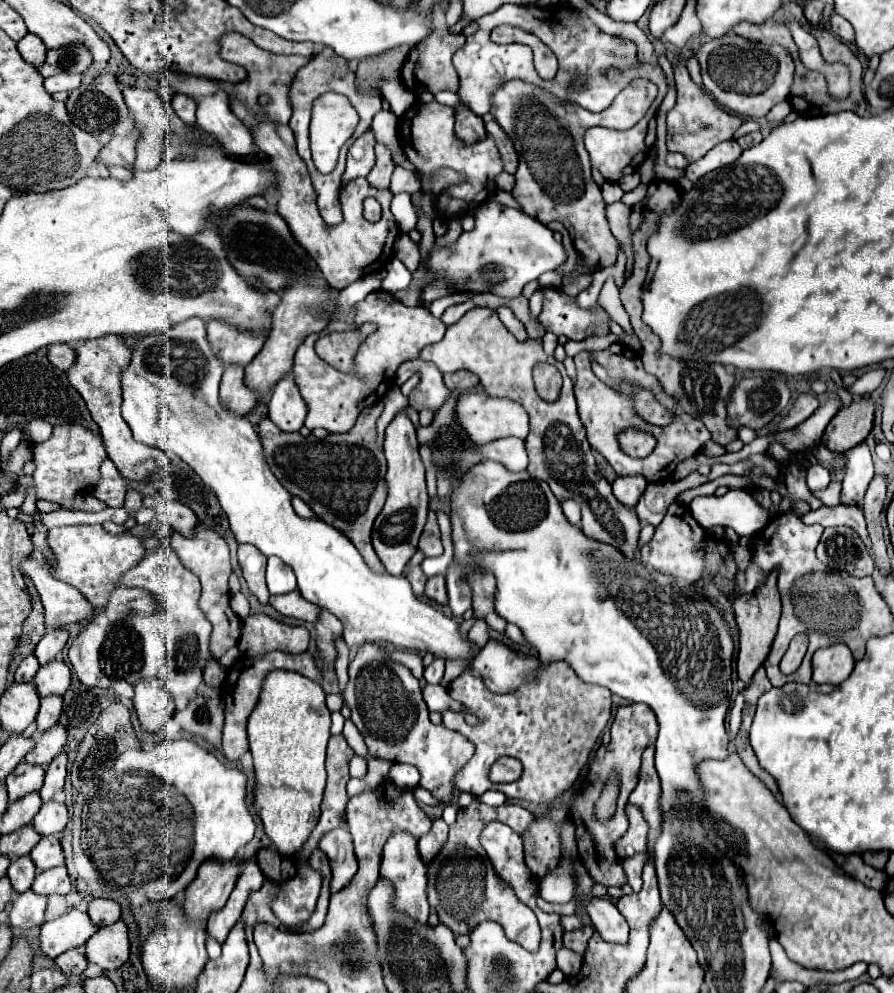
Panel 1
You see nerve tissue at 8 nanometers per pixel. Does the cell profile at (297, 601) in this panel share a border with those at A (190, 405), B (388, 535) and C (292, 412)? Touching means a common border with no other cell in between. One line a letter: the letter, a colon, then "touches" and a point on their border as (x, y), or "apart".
A: touches (307, 599)
B: apart
C: apart

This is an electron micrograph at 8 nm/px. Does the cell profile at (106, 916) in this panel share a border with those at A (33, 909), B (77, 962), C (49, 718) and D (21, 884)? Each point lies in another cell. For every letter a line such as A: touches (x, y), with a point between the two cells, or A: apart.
A: apart
B: apart
C: apart
D: apart

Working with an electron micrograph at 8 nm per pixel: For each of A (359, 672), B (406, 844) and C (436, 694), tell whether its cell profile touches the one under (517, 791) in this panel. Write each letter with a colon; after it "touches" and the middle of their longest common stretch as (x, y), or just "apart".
A: touches (469, 759)
B: apart
C: touches (453, 698)

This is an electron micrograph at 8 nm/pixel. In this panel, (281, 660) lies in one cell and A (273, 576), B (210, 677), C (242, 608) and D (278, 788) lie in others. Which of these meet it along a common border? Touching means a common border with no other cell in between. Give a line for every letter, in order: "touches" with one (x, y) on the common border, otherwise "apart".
A: apart
B: touches (224, 678)
C: apart
D: touches (260, 690)

